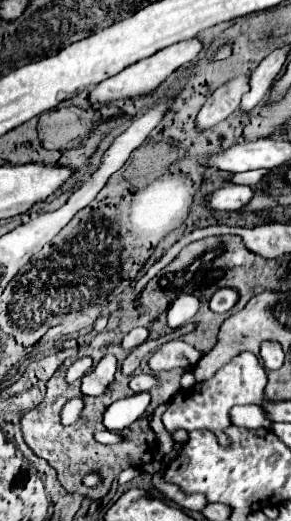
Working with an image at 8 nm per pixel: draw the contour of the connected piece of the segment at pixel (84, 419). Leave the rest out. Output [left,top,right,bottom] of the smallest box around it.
[21,371,183,499]

